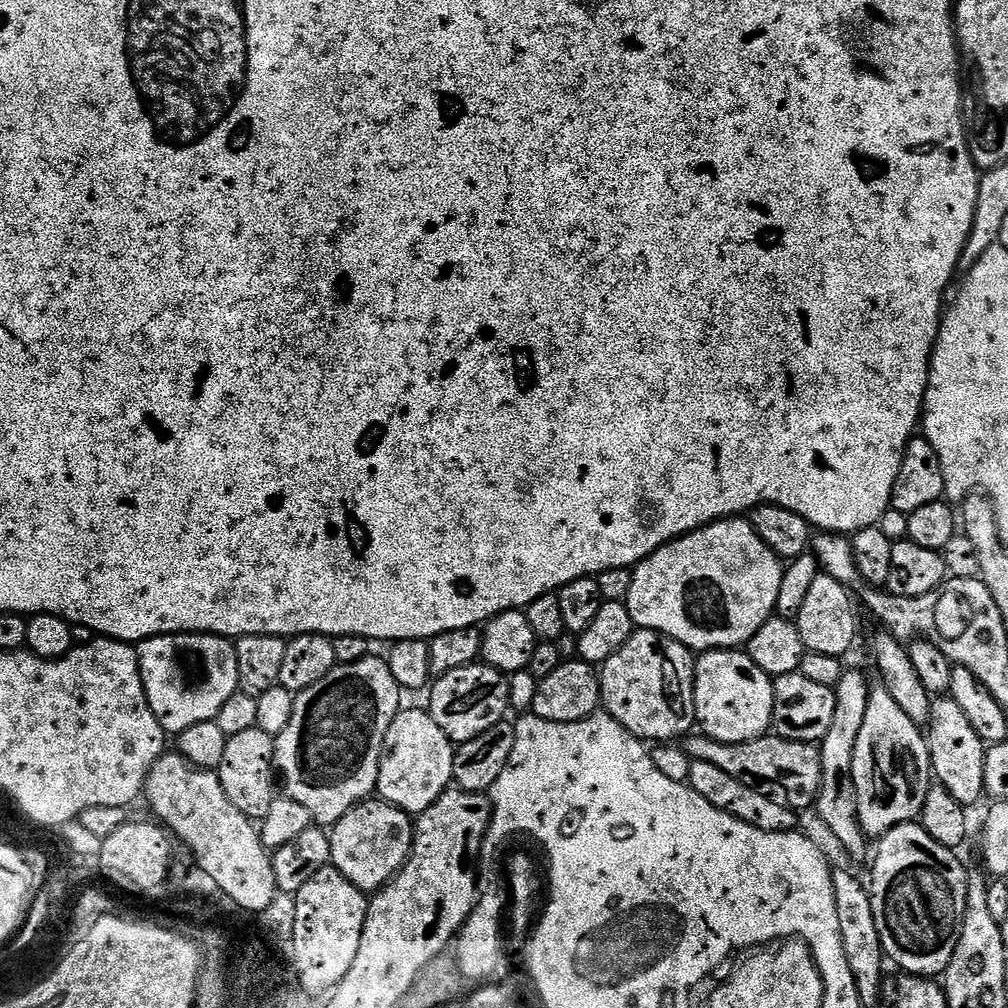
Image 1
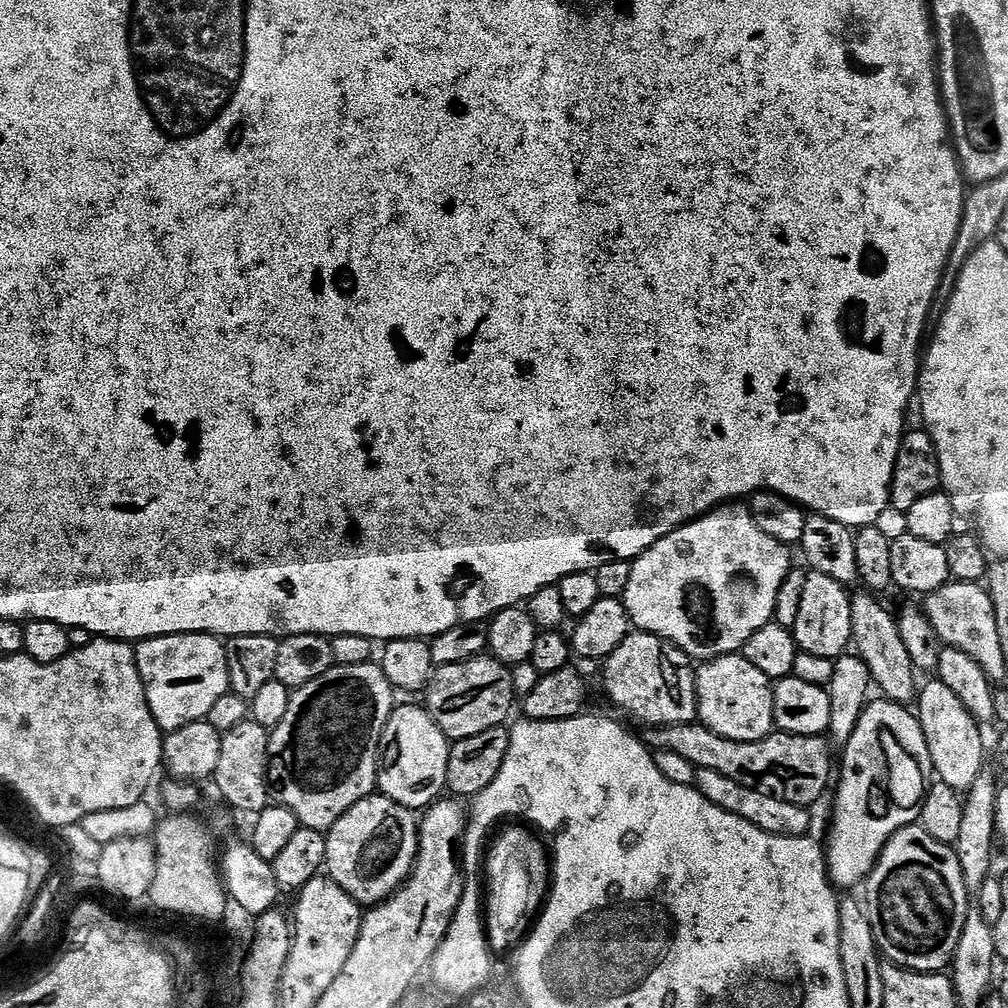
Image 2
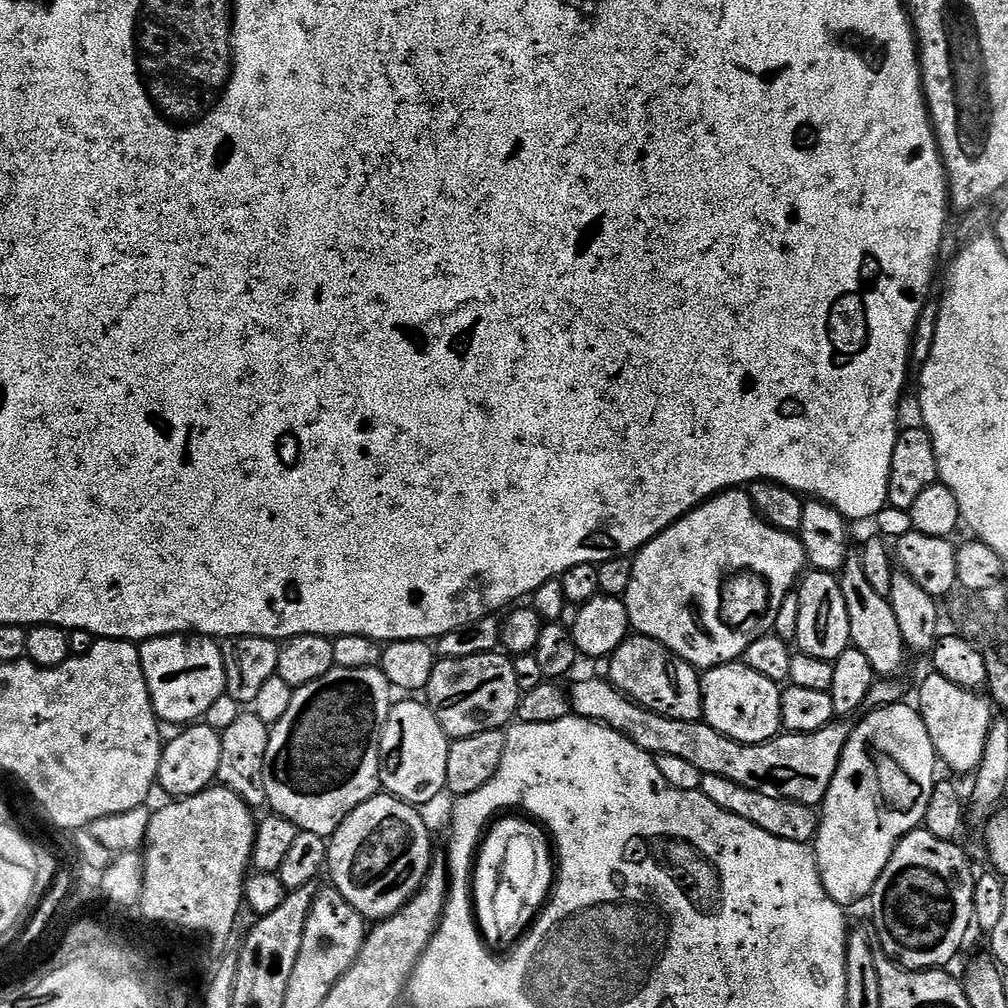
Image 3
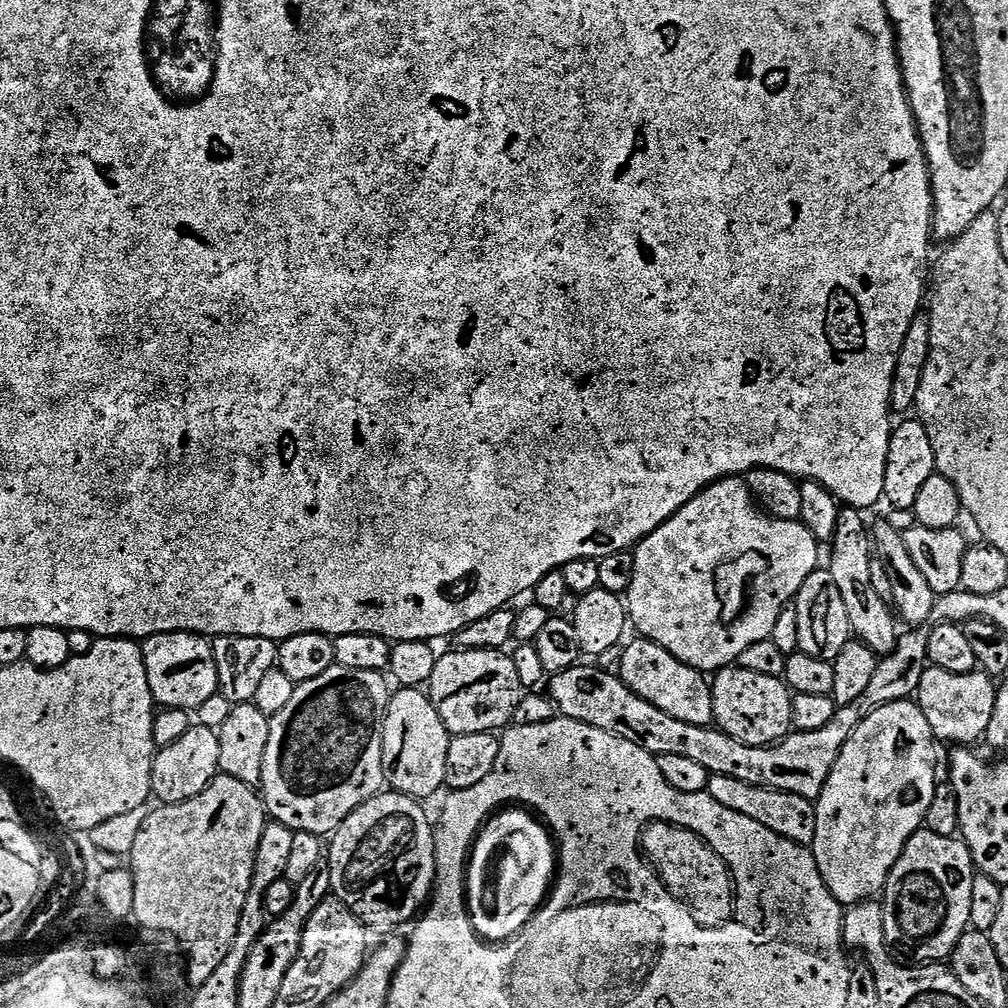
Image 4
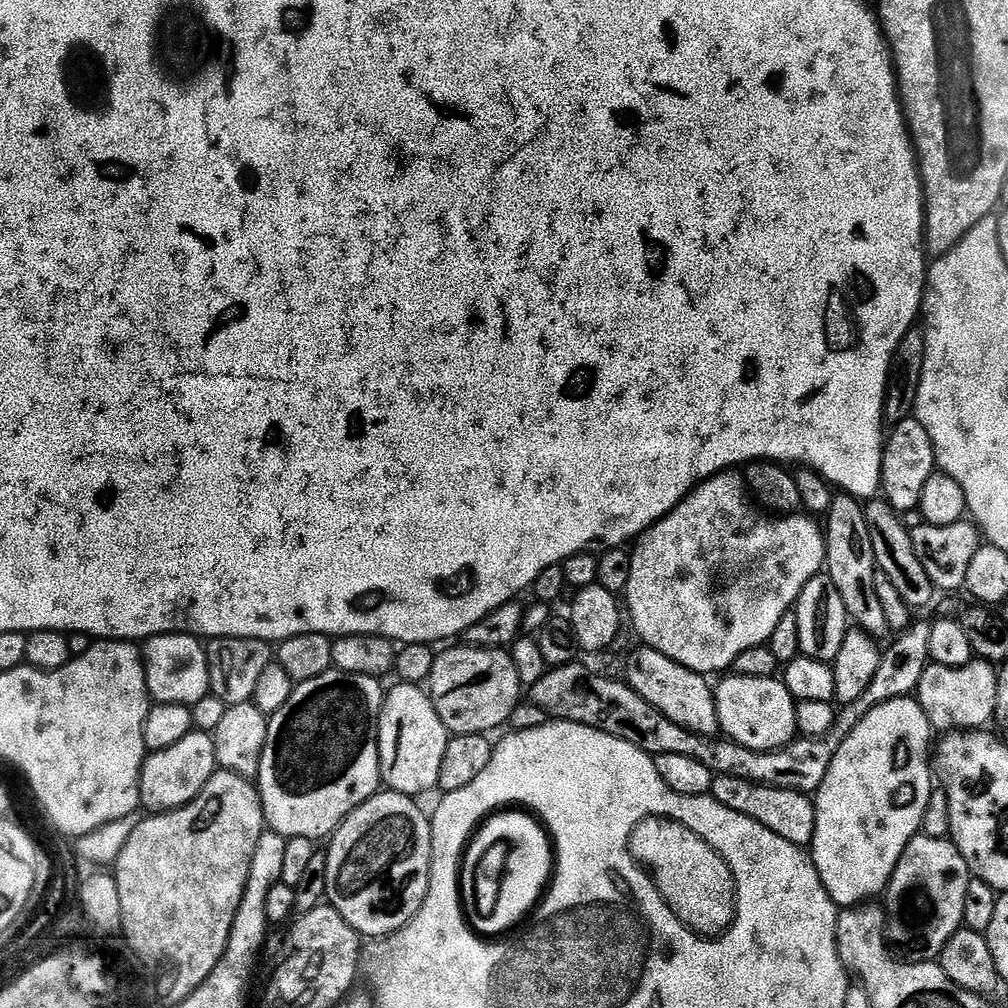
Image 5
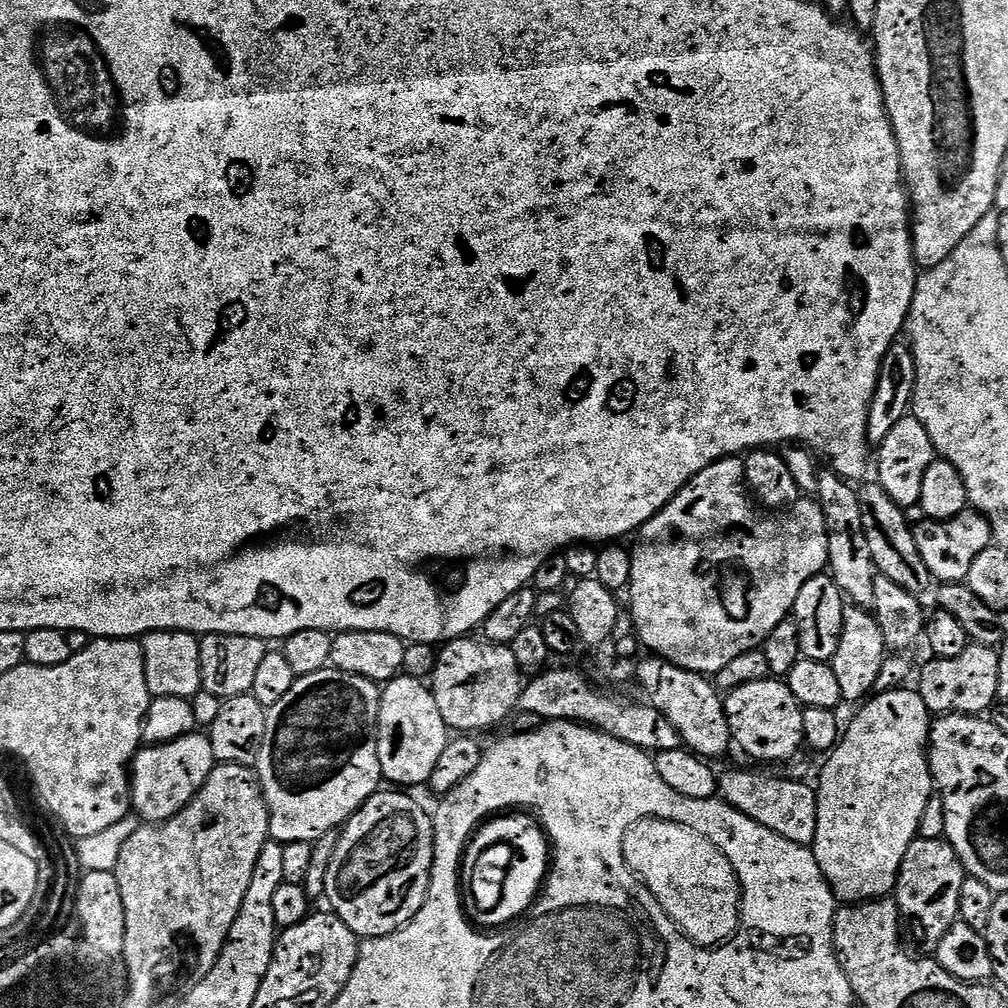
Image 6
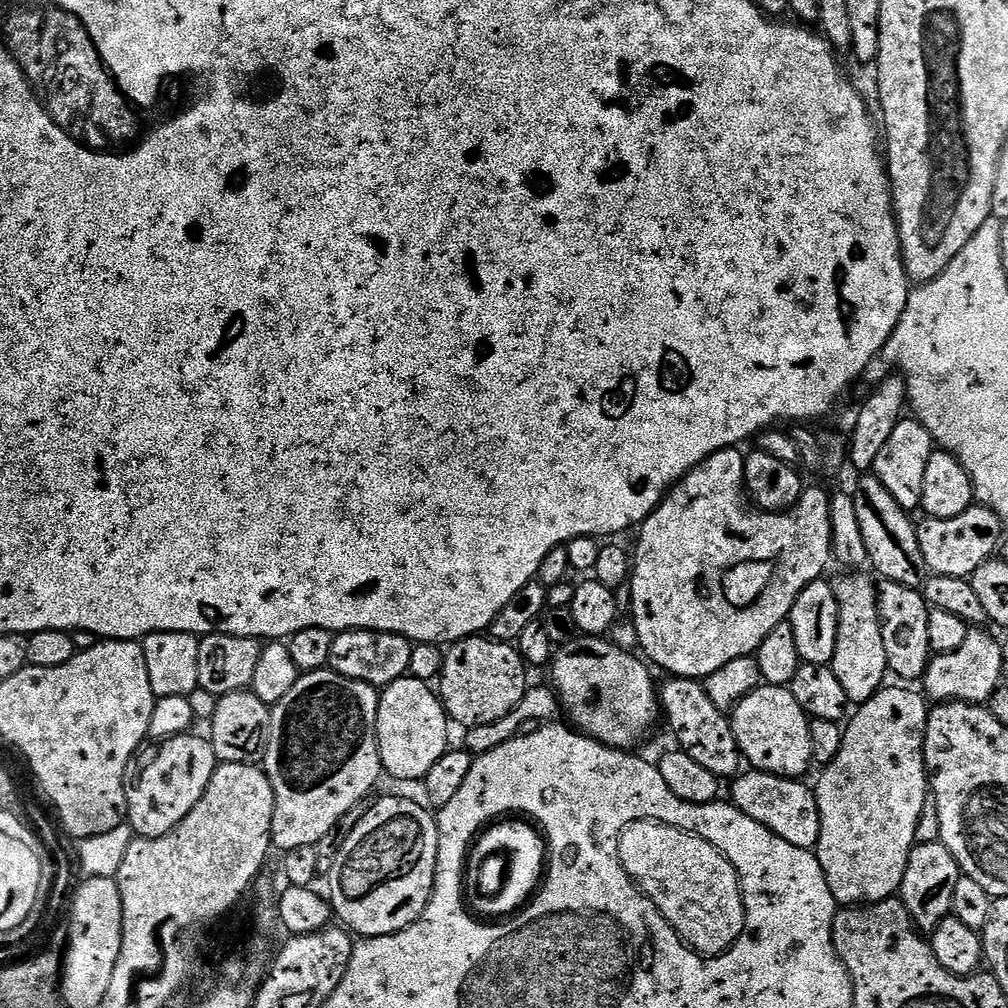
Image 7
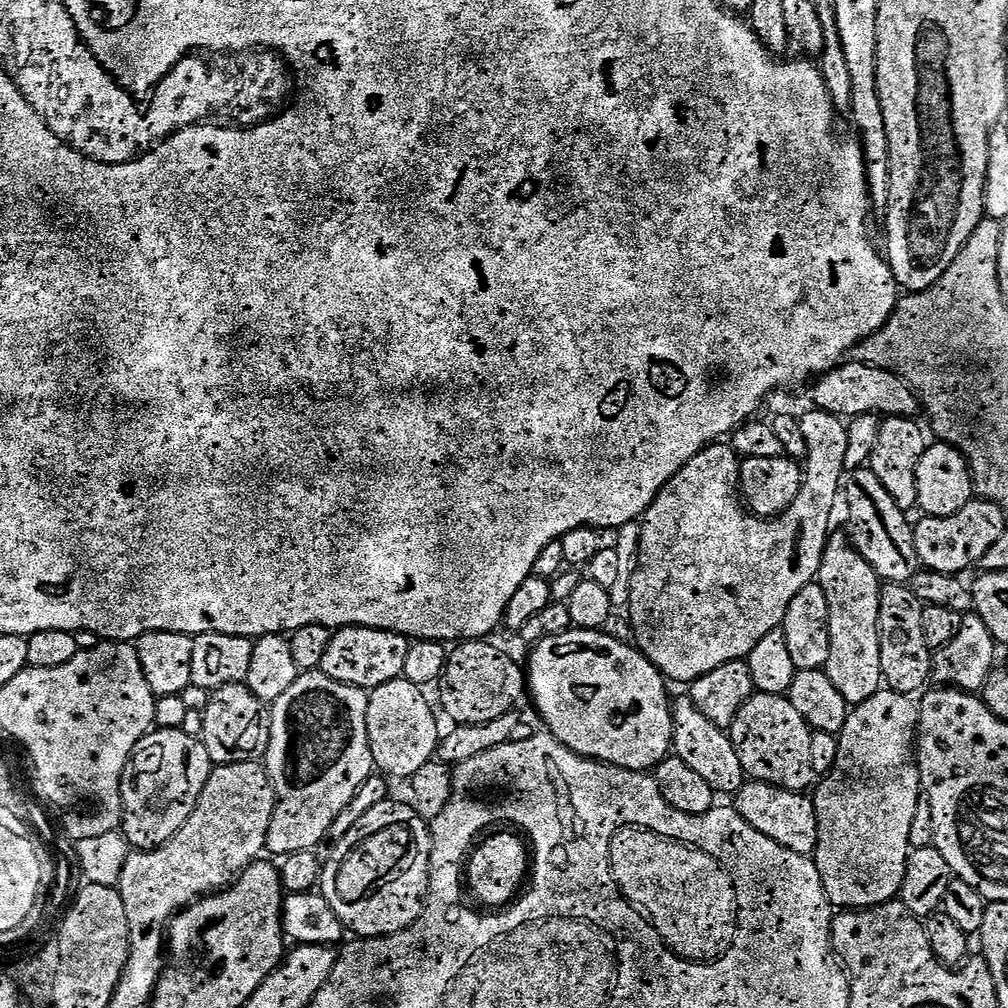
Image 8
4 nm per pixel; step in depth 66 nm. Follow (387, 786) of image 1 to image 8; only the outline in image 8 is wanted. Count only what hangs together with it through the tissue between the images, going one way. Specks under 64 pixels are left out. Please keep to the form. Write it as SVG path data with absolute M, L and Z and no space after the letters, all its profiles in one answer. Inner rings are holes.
M405 678L371 689L368 697L368 737L375 767L389 777L412 777L437 755L442 731L424 697L425 689Z

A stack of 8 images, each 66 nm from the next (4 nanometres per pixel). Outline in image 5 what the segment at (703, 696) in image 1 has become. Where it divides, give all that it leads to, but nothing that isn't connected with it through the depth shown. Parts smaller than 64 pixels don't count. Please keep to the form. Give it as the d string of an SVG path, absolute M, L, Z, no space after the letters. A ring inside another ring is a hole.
M728 674L719 685L715 685L716 703L714 705L714 716L718 721L718 728L724 731L727 739L743 744L745 748L755 752L770 752L781 746L793 743L796 731L796 706L797 701L790 694L790 690L784 685L783 679L776 676L741 676L739 674Z

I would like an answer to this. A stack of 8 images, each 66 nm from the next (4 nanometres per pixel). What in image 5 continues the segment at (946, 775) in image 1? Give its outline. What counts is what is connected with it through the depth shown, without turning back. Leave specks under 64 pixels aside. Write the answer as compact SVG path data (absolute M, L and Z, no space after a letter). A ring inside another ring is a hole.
M973 658L966 666L951 668L929 663L914 693L937 733L980 730L993 723L998 702L998 668L991 660Z

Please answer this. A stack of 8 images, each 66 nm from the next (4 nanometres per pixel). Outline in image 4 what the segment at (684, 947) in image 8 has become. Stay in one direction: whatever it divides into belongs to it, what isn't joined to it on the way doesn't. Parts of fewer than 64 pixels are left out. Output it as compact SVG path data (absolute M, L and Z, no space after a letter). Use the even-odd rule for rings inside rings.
M654 820L643 829L640 848L649 865L656 869L660 881L668 887L675 900L680 900L684 904L688 913L694 918L694 922L698 922L704 928L720 928L733 919L736 889L732 879L732 869L701 836L694 834L688 828L680 828L677 824Z

